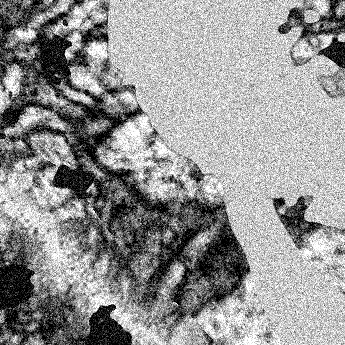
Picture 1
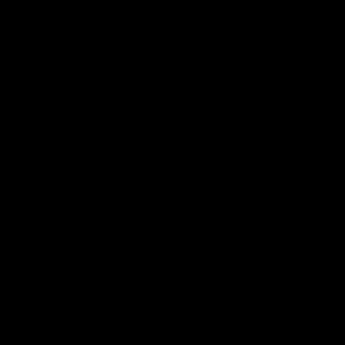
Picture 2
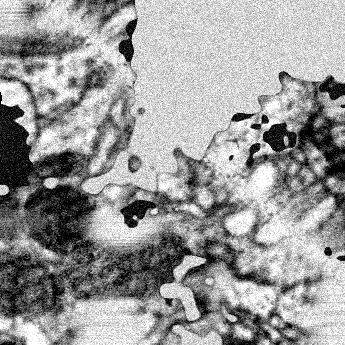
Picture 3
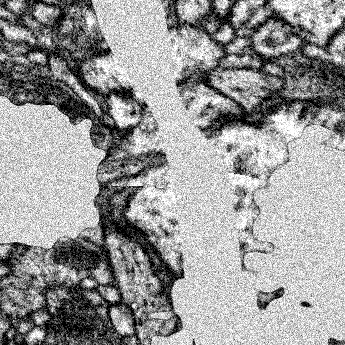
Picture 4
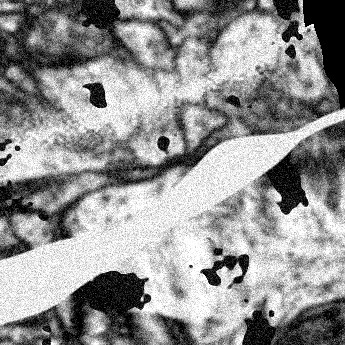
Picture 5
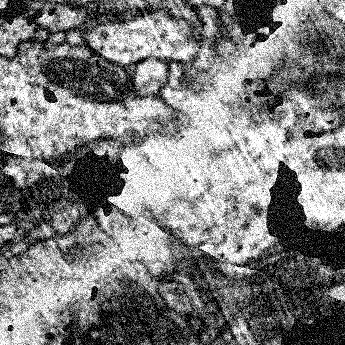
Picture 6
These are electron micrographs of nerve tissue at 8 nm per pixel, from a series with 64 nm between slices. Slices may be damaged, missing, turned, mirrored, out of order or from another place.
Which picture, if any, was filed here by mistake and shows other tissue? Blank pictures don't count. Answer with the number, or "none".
3

